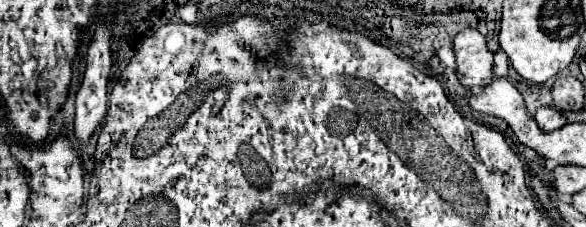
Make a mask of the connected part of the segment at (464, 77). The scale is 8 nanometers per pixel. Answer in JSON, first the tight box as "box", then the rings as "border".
{"box":[453,29,493,87],"border":[[[477,29],[461,31],[453,41],[457,77],[465,87],[485,87],[493,81],[493,53]]]}

